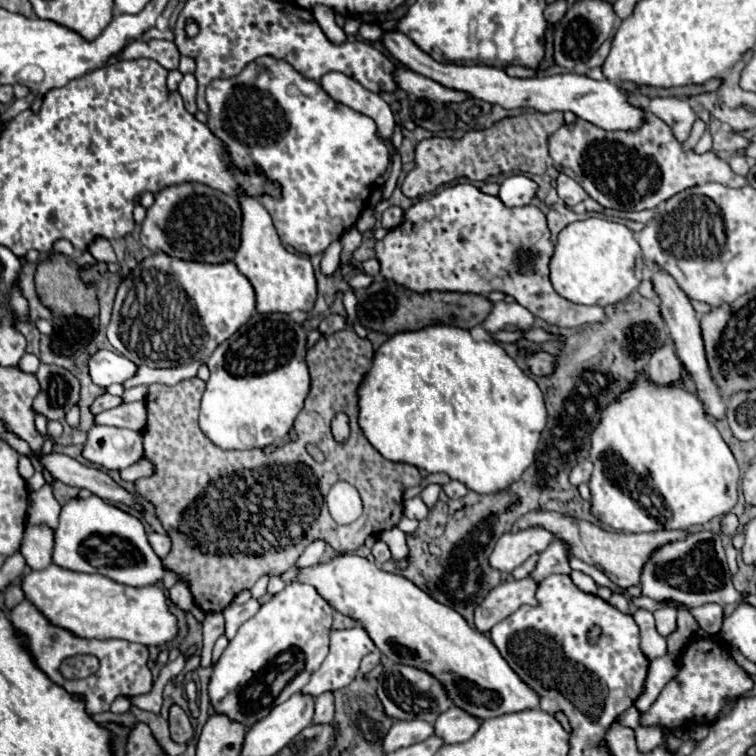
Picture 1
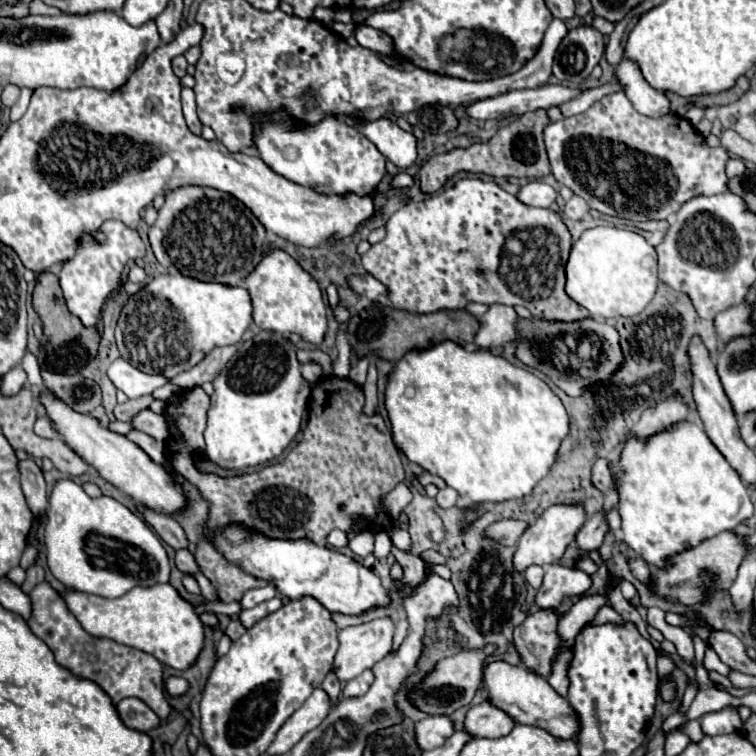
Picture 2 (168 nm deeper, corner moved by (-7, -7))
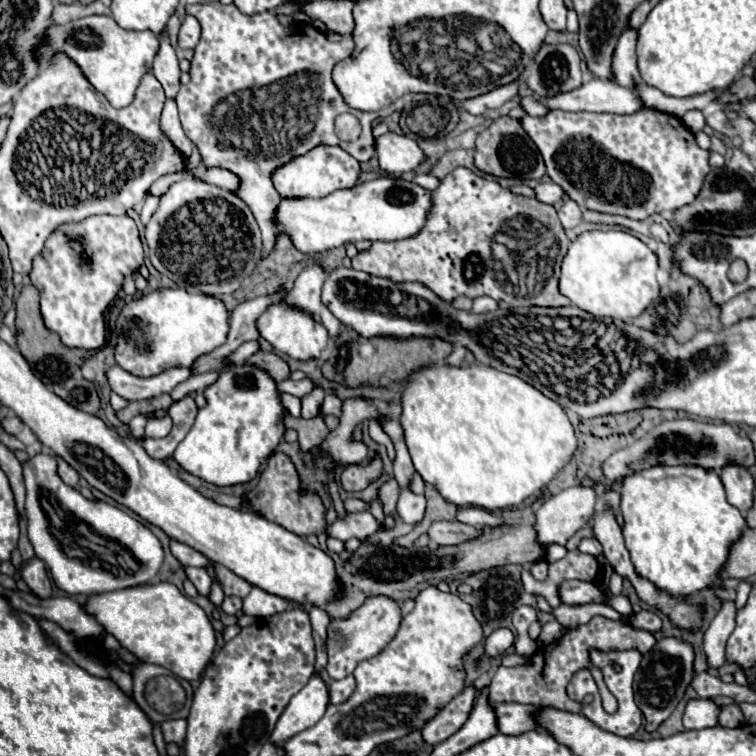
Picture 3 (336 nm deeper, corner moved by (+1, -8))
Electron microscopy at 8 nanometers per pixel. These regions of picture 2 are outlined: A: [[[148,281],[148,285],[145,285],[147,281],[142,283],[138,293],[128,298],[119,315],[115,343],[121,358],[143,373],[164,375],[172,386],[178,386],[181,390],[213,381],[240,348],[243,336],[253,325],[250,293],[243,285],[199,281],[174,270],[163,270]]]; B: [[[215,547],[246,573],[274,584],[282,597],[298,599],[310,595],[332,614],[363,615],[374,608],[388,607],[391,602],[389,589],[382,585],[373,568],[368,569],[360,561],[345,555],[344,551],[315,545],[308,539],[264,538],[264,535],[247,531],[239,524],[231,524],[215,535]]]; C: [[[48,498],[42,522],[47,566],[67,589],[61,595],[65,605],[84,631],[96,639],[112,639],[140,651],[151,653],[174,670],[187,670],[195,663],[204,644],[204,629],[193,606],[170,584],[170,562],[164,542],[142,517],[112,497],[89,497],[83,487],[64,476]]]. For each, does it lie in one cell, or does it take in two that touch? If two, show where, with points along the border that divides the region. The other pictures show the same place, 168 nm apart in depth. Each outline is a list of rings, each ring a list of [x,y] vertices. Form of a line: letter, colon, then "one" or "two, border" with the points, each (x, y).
A: two, border (240, 342), (231, 345), (215, 346), (196, 364), (169, 378)
B: one
C: two, border (168, 582), (152, 586), (134, 586), (116, 597), (67, 588)

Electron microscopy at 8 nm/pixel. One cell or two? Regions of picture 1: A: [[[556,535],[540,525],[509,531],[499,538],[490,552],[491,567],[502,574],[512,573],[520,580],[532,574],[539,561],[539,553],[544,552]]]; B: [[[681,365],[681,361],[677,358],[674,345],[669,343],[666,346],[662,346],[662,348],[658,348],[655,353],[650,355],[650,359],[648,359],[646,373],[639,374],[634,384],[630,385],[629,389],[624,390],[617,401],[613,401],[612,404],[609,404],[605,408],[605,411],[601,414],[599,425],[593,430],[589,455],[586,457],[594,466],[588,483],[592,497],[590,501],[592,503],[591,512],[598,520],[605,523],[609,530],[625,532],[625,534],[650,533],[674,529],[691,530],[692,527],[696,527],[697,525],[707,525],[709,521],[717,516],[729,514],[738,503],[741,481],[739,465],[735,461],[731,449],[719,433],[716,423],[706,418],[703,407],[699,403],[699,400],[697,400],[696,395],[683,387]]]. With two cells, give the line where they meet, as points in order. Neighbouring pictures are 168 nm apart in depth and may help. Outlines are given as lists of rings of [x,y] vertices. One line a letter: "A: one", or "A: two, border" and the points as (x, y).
A: two, border (538, 554), (532, 553), (512, 573)
B: two, border (647, 373), (647, 378), (652, 383), (676, 384), (682, 387)

